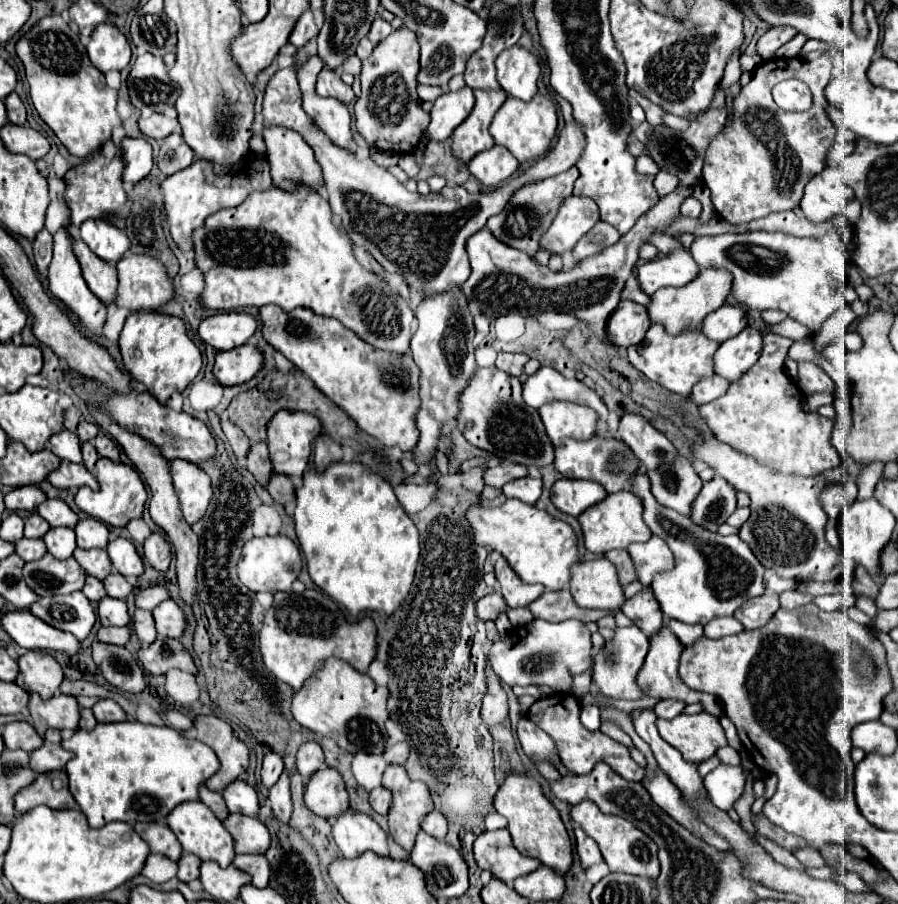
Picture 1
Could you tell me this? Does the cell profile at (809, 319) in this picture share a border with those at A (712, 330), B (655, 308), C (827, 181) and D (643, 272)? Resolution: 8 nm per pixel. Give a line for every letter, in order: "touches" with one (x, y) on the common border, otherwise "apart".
A: touches (743, 305)
B: touches (726, 270)
C: touches (825, 220)
D: touches (693, 258)

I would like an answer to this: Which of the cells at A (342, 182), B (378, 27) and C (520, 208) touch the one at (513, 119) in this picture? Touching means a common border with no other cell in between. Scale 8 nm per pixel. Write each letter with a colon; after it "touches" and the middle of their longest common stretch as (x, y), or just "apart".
A: touches (546, 151)
B: apart
C: apart

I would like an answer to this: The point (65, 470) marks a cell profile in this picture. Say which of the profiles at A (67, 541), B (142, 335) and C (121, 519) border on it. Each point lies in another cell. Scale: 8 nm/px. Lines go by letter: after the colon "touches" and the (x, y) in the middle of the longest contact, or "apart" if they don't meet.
A: apart
B: apart
C: touches (89, 486)

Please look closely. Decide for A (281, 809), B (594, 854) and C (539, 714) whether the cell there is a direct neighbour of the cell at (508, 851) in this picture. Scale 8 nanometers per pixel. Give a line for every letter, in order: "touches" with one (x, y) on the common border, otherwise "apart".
A: apart
B: apart
C: apart

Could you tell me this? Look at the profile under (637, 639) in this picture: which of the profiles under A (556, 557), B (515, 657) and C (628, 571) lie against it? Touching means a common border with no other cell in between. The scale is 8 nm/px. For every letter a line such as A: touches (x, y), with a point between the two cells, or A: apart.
A: apart
B: touches (591, 660)
C: apart

